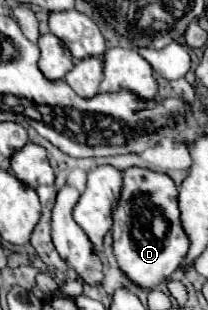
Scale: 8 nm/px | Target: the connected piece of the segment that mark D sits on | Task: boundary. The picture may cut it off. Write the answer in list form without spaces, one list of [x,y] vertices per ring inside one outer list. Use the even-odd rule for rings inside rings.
[[[145,168],[125,170],[123,172],[123,192],[113,214],[113,254],[115,260],[129,280],[129,284],[137,288],[155,288],[165,282],[183,262],[183,254],[187,254],[187,238],[183,238],[183,230],[179,230],[179,208],[177,208],[177,186],[167,174],[151,172]]]

